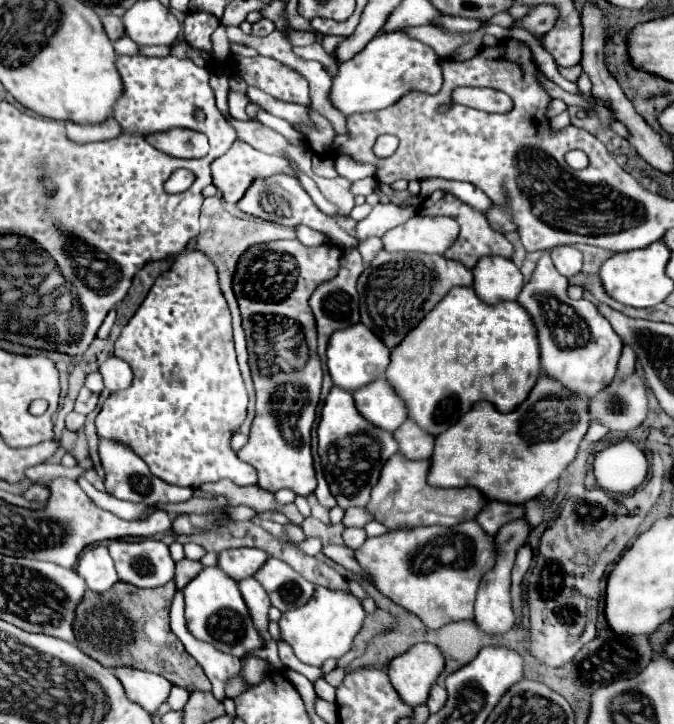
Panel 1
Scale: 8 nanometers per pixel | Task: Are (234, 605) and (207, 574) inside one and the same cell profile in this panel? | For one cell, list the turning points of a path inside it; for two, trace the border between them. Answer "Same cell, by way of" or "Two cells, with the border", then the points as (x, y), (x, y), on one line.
Same cell, by way of (219, 590)

